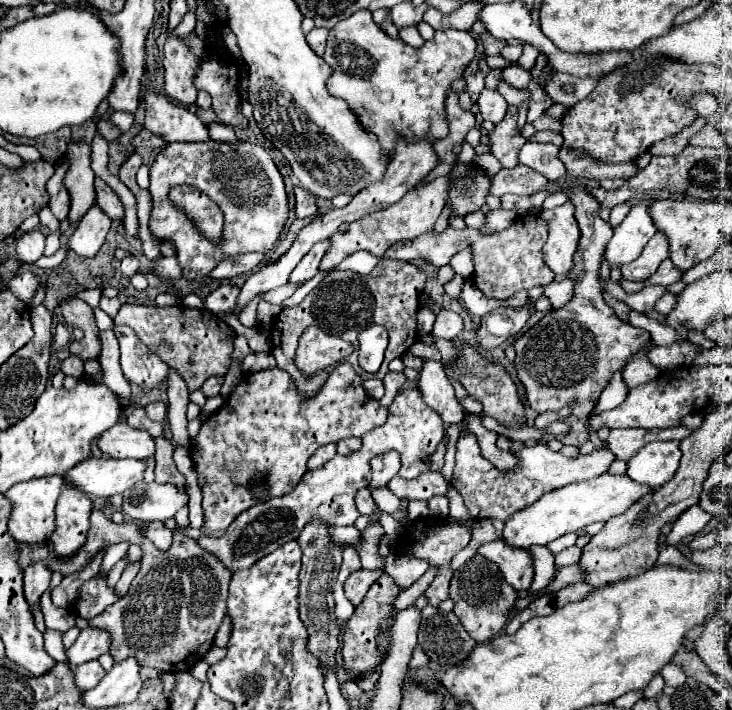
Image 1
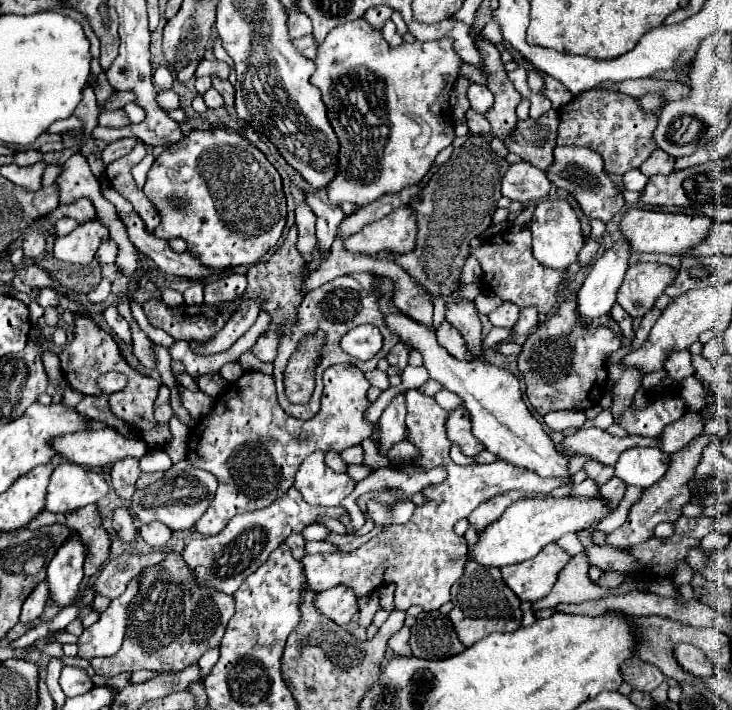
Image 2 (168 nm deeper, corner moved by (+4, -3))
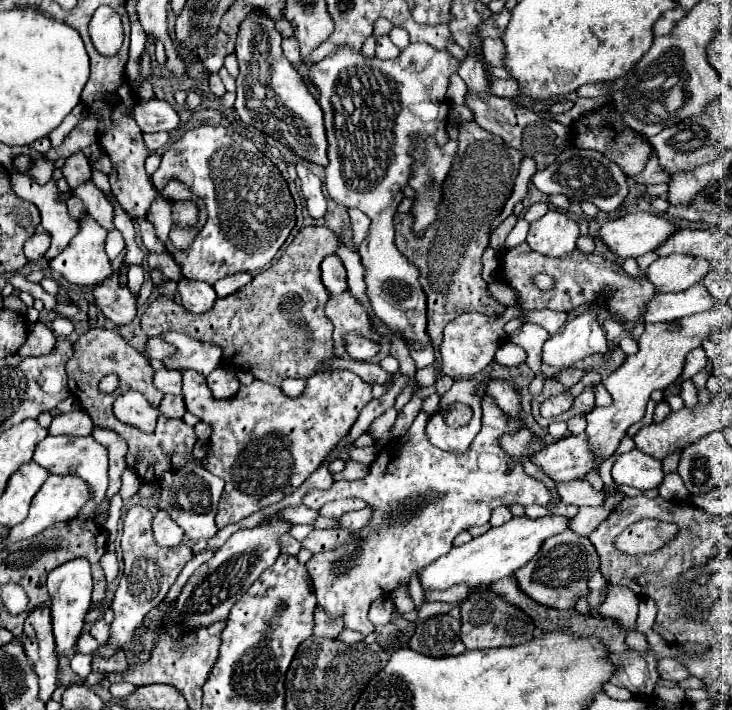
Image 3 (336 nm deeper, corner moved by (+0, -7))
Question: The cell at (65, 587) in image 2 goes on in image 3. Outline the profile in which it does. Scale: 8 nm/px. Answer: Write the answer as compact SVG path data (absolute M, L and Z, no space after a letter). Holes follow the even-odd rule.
M72 559L54 571L48 573L48 593L52 599L52 623L54 623L54 639L56 639L56 651L58 659L76 645L82 629L84 629L84 617L90 609L90 599L92 599L92 573L90 573L90 563L88 559Z

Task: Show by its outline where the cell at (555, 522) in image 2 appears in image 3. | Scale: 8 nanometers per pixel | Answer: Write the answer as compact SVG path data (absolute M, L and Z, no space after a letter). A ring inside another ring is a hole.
M552 515L552 517L542 517L542 519L530 519L530 517L514 517L508 523L504 523L502 527L494 527L490 531L486 531L484 535L468 541L466 545L454 547L448 555L440 557L438 561L430 563L430 567L424 567L424 571L420 573L420 585L422 591L444 591L450 589L452 585L468 585L472 587L480 587L480 585L492 585L502 577L510 577L514 575L514 571L522 565L526 565L540 549L540 545L552 537L558 535L560 531L568 529L568 519L560 517L560 515Z

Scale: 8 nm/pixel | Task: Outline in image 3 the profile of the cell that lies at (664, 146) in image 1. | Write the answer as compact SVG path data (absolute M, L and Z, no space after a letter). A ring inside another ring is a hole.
M652 153L648 163L646 163L646 167L644 167L644 171L640 171L640 175L634 175L632 179L636 183L640 183L640 185L656 185L656 183L666 183L668 175L660 169L656 153Z

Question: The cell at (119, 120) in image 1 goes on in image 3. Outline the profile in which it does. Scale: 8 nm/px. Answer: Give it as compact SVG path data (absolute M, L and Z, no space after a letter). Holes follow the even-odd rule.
M162 99L138 101L134 109L134 117L144 133L148 131L172 131L178 127L176 109Z

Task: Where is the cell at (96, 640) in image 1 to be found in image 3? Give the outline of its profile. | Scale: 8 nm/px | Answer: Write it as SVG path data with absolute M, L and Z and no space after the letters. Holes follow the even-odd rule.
M134 505L128 509L124 517L122 557L124 557L124 575L118 583L112 601L114 623L110 625L110 639L108 639L108 645L114 649L120 649L132 637L136 625L142 623L148 611L154 609L164 599L164 595L169 592L172 583L175 583L176 577L180 575L182 567L194 557L194 553L186 545L170 549L156 545L152 535L152 513L142 505Z

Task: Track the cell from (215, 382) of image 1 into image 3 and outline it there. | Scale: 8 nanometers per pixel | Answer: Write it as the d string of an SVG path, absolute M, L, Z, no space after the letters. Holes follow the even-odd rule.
M224 369L212 371L206 379L208 379L208 387L216 399L230 399L240 389L240 381L238 381L236 373L228 373Z

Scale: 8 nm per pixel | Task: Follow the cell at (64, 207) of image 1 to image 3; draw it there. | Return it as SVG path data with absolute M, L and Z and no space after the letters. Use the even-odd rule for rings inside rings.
M80 151L80 153L74 153L66 159L64 167L62 167L62 173L64 173L64 179L68 181L68 185L72 189L76 189L80 183L88 181L92 177L92 171L90 171L90 163L88 163L88 157Z

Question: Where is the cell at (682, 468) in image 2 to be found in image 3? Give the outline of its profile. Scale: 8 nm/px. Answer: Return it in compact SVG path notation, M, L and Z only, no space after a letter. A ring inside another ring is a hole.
M642 519L626 527L614 541L616 549L626 555L646 555L664 547L678 533L674 523L664 523L656 519Z

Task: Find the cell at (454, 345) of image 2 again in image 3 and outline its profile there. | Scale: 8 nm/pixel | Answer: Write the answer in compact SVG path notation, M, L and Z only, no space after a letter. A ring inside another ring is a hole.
M512 305L506 307L506 311L502 315L482 315L482 313L464 313L460 317L456 317L454 321L450 321L444 327L444 341L440 345L440 355L444 361L444 375L452 377L452 379L464 379L464 377L472 377L478 375L482 369L486 369L488 363L492 363L496 349L504 343L506 333L504 333L504 325L514 319L520 317L524 313L524 307L520 305Z

